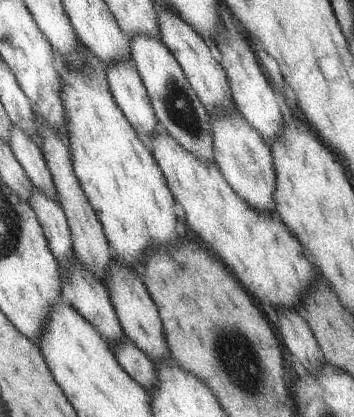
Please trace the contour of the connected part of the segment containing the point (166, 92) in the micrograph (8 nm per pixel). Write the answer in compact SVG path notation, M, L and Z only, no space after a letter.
M130 36L130 56L148 93L158 127L177 140L186 152L192 152L198 160L216 164L209 114L167 46L158 38Z

